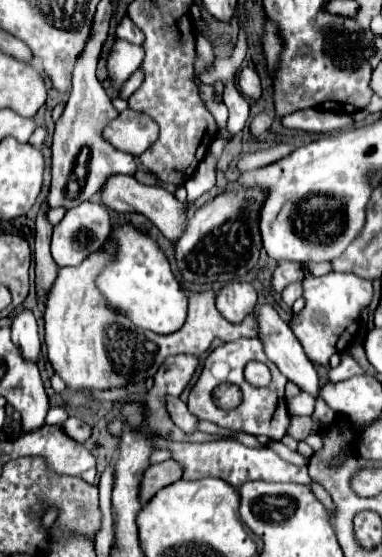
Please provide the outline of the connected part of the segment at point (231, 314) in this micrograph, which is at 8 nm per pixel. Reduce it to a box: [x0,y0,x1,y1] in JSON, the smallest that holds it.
[215,281,257,323]

